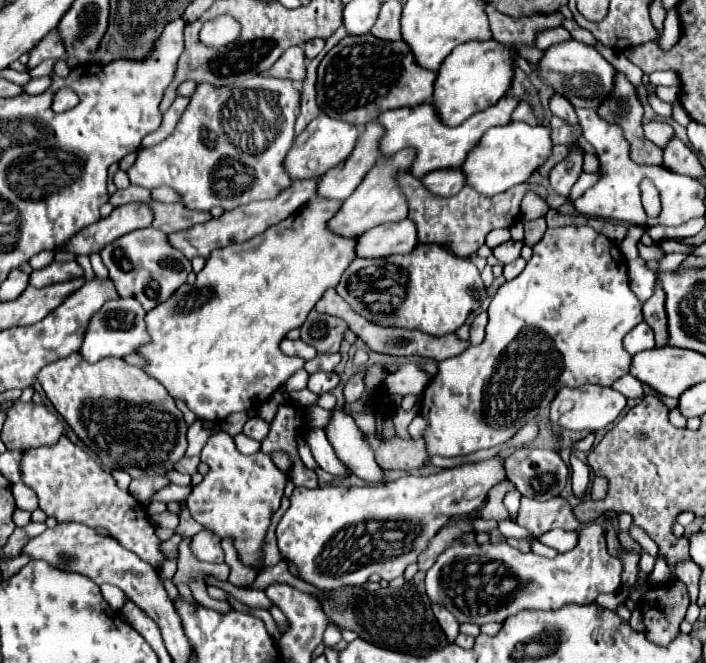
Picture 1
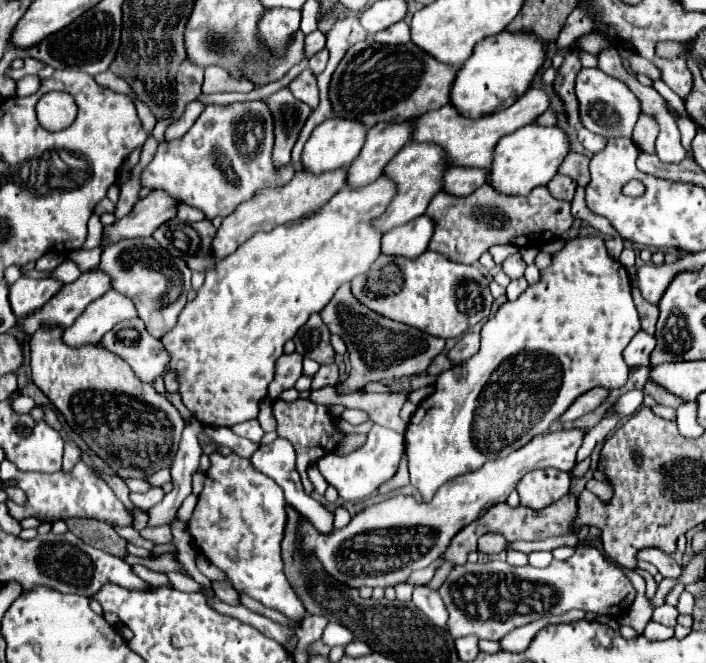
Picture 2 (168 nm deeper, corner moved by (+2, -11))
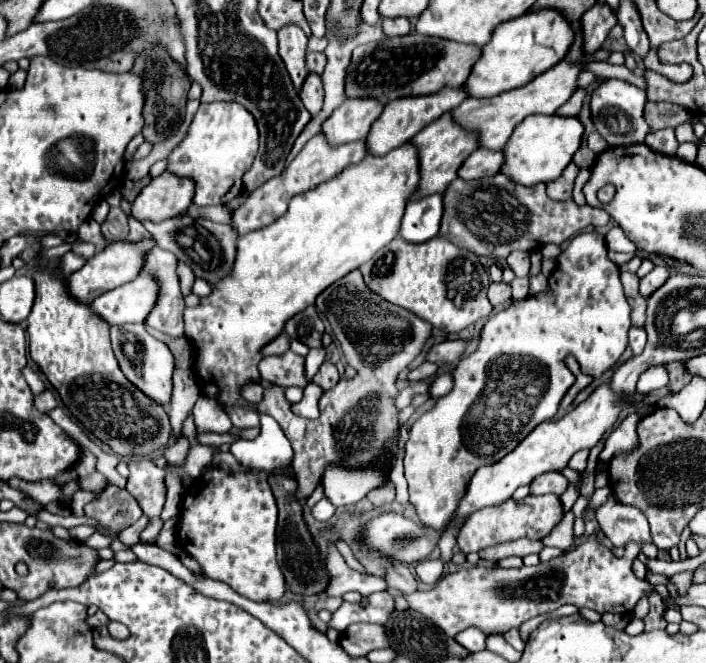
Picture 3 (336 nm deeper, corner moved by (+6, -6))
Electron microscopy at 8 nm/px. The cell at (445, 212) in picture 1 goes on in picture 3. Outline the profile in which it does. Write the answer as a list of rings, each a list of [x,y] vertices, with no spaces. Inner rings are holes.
[[[498,173],[492,177],[474,179],[474,181],[456,179],[448,185],[448,189],[444,191],[444,217],[442,217],[440,233],[444,237],[452,239],[452,243],[456,243],[458,247],[464,247],[476,255],[484,255],[490,259],[506,259],[512,251],[534,251],[546,243],[562,245],[566,239],[574,237],[584,227],[608,225],[608,221],[610,221],[610,215],[604,209],[594,209],[590,205],[576,205],[572,199],[570,201],[552,201],[546,195],[544,183],[524,187],[524,185],[510,181],[504,173]]]

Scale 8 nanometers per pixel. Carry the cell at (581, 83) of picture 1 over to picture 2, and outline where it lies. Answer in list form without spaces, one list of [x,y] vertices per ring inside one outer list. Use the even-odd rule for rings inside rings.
[[[582,68],[576,76],[574,92],[580,104],[580,116],[584,128],[604,138],[632,136],[632,128],[640,116],[640,104],[624,82],[600,72],[598,68]]]

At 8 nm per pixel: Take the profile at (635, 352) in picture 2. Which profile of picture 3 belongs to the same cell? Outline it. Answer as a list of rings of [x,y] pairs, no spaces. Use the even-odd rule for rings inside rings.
[[[632,327],[630,329],[628,345],[632,347],[634,355],[640,355],[644,351],[644,345],[646,345],[646,331],[644,331],[644,327]]]

